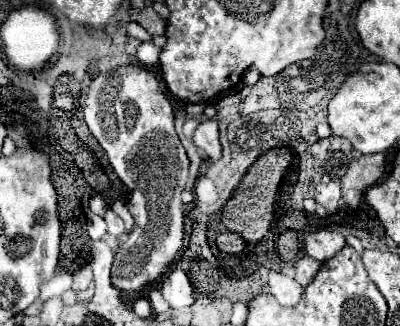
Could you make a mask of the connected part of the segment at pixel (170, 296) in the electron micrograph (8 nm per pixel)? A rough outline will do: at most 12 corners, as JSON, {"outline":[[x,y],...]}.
{"outline":[[180,267],[164,277],[170,307],[194,303],[190,279]]}

